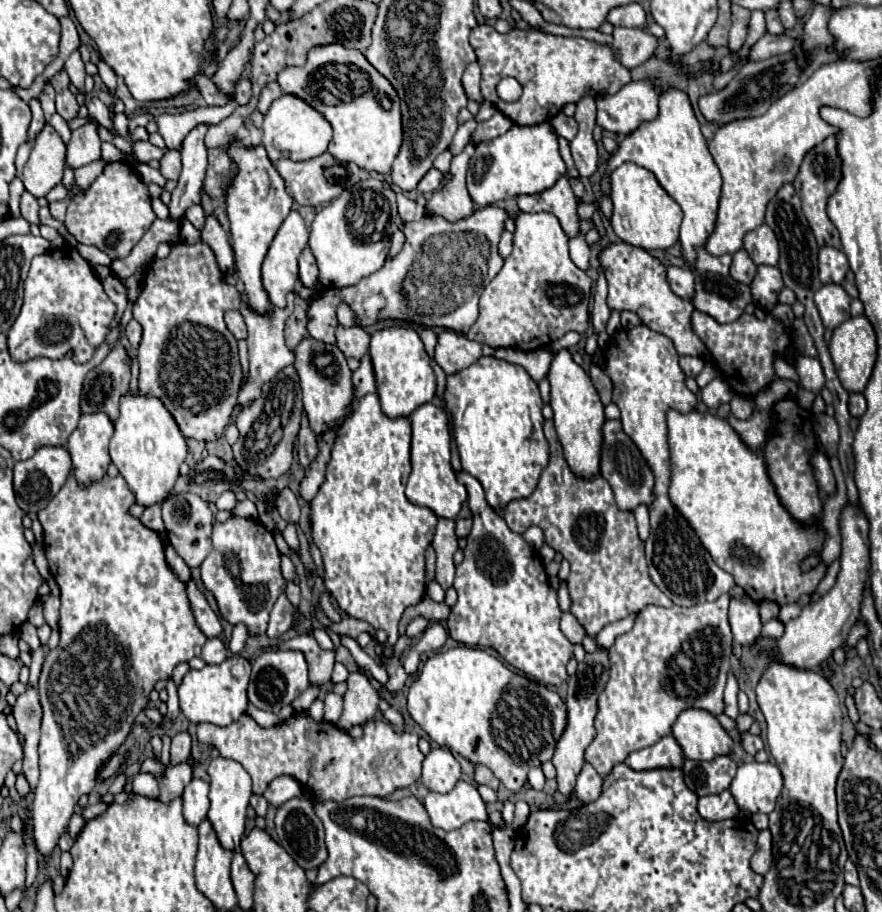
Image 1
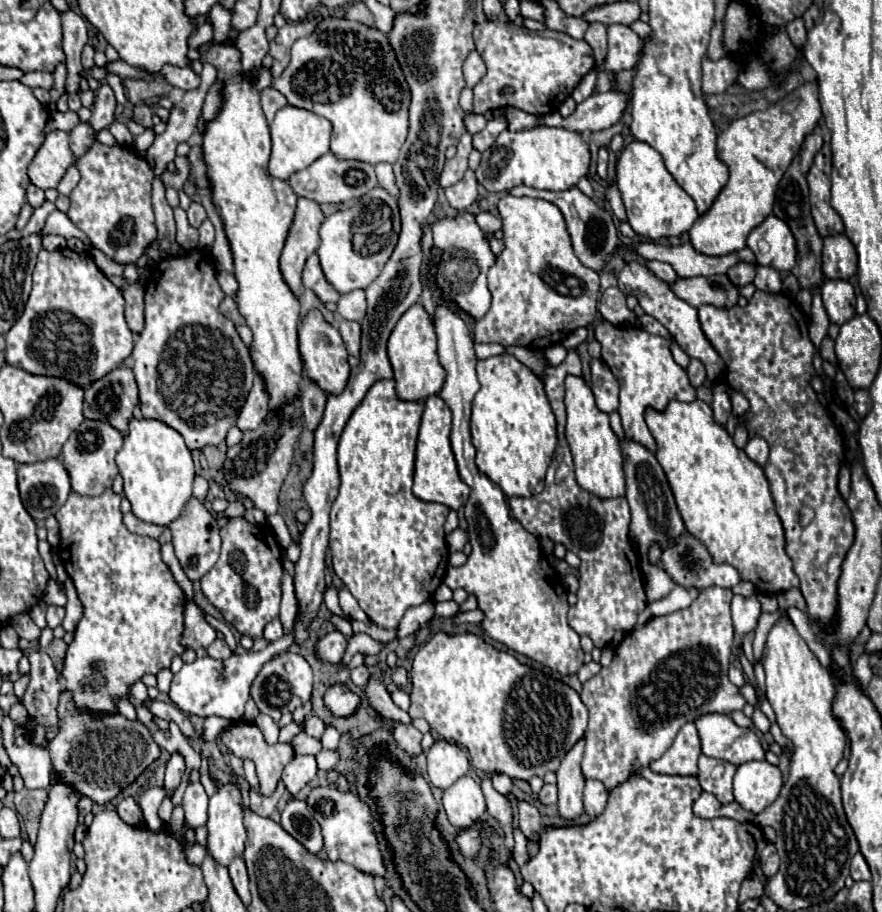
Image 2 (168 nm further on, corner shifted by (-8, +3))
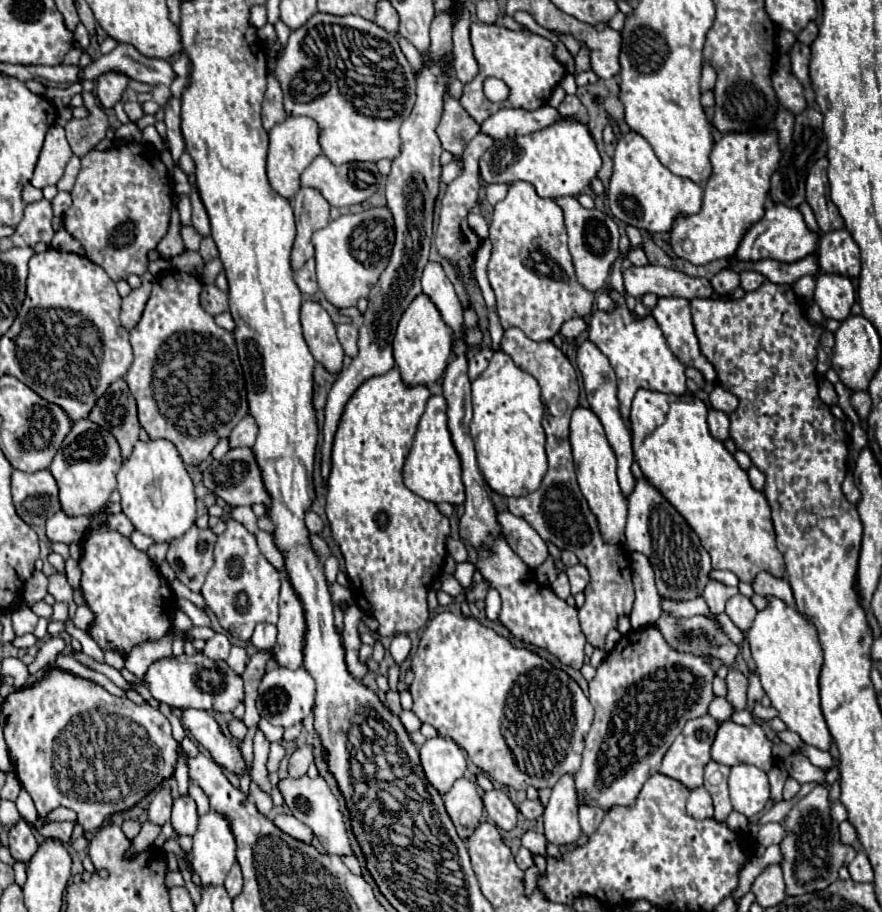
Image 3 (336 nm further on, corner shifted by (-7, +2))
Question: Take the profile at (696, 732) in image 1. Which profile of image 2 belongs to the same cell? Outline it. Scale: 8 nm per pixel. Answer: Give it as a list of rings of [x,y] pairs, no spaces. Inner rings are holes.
[[[708,713],[698,717],[694,723],[704,755],[730,761],[734,765],[742,765],[752,759],[764,759],[760,739],[750,729],[738,727],[730,715]]]

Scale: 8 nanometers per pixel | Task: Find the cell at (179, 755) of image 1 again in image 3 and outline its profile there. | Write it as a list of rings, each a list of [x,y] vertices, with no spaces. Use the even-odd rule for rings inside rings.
[[[161,788],[157,790],[155,798],[151,800],[151,806],[149,806],[149,820],[157,826],[163,826],[165,822],[169,822],[169,816],[171,816],[171,794],[167,788]]]

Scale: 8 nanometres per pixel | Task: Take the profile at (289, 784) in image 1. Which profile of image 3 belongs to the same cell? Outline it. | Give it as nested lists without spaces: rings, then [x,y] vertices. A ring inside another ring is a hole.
[[[301,746],[289,758],[289,776],[299,778],[307,774],[307,768],[313,764],[313,752],[309,746]]]

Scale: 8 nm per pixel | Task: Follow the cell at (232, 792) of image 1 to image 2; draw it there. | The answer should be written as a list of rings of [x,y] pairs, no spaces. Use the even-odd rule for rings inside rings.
[[[226,781],[210,797],[208,807],[208,853],[228,865],[244,851],[246,829],[242,825],[244,803],[238,781]]]

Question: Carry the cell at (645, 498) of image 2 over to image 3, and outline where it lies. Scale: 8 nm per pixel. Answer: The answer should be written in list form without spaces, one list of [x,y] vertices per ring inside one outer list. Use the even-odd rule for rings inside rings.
[[[639,480],[629,496],[629,516],[625,538],[629,550],[645,554],[655,572],[655,584],[659,596],[665,600],[693,600],[703,594],[703,586],[709,582],[711,558],[701,546],[699,536],[689,528],[685,518],[655,490],[647,480]]]

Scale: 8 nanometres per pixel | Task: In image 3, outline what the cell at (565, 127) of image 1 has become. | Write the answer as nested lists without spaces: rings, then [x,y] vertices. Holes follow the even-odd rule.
[[[565,96],[565,100],[559,104],[557,110],[561,116],[575,116],[579,108],[581,108],[581,102],[577,96]]]

